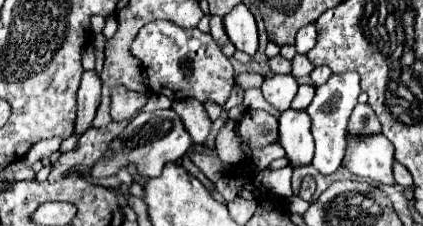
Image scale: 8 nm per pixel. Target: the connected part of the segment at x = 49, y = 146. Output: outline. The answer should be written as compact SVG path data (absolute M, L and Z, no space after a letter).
M58 138L54 140L44 140L44 142L38 142L24 158L22 158L22 162L26 164L26 166L32 166L34 162L38 162L38 160L42 160L42 158L50 158L50 154L52 152L56 152L60 148L60 142L58 142Z

